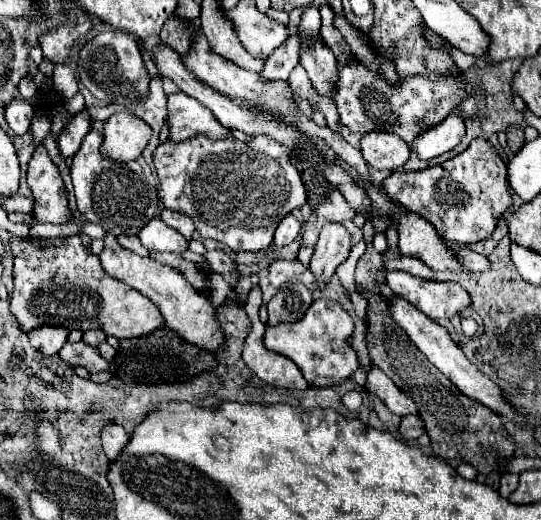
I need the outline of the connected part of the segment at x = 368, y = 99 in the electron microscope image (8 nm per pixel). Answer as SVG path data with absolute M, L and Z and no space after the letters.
M351 61L347 65L339 65L339 87L335 93L336 105L340 114L340 122L353 133L369 133L369 131L393 131L403 141L411 143L415 135L423 133L435 123L441 123L461 99L467 97L463 91L463 77L439 77L437 81L429 81L427 77L409 77L401 79L399 87L389 85L377 71L363 67L359 61Z

